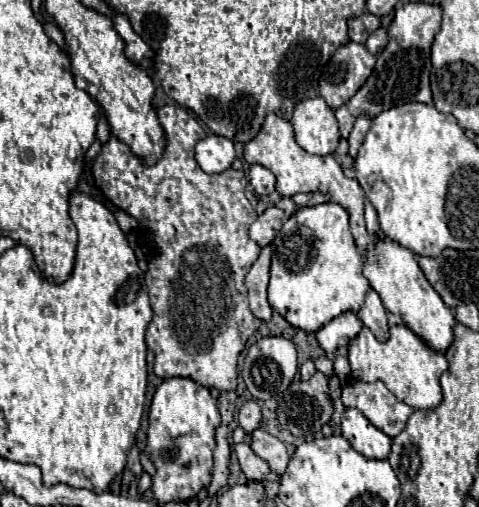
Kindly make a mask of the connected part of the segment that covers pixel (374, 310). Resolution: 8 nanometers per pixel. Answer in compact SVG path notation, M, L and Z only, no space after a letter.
M370 290L366 296L364 306L358 312L358 318L362 320L362 324L366 328L372 330L372 334L376 336L376 340L384 342L388 340L388 322L386 322L386 308L378 296L376 290Z

